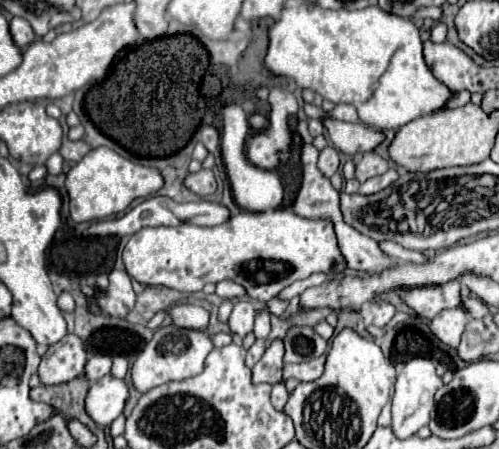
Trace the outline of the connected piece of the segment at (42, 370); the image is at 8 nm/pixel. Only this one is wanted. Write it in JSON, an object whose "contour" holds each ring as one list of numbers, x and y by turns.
{"contour":[[66,334,60,342,52,344,42,356,38,376,44,386,64,384,84,372,86,350,76,334]]}

